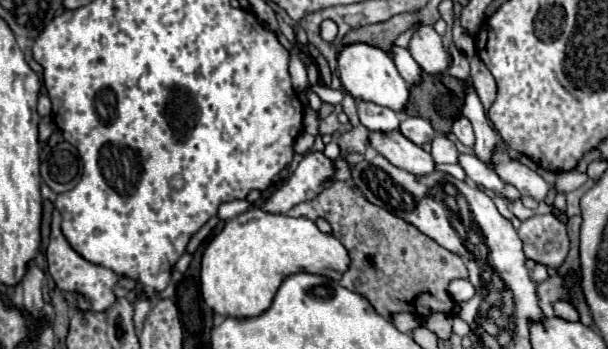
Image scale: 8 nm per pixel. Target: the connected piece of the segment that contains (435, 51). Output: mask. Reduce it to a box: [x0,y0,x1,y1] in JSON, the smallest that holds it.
[408,25,448,75]

